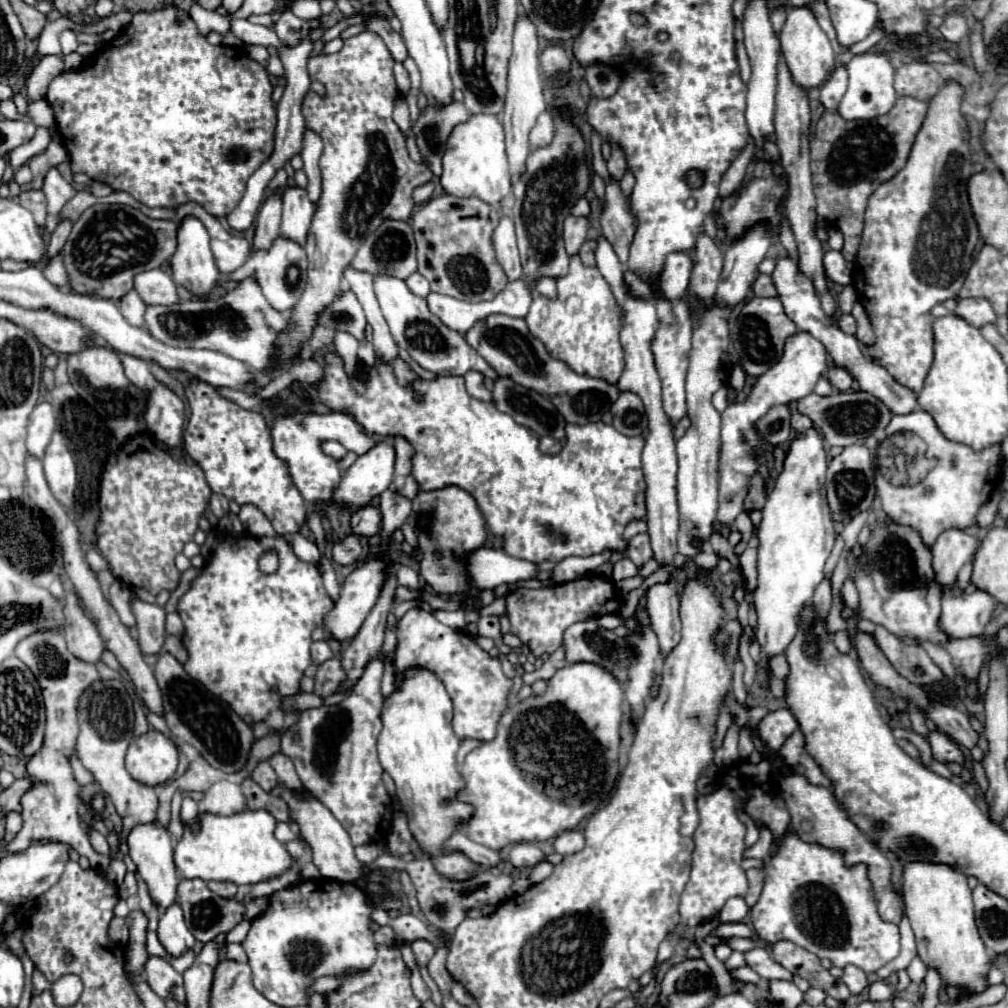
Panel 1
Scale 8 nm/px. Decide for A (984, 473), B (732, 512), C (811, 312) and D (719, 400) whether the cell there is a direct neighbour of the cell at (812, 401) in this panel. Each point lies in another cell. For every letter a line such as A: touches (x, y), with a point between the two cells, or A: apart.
A: touches (887, 424)
B: touches (802, 396)
C: touches (878, 399)
D: apart

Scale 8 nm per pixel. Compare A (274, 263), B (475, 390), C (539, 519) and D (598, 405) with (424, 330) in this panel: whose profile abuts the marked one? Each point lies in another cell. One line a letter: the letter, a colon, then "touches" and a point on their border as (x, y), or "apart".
A: apart
B: touches (475, 371)
C: touches (450, 374)
D: touches (479, 354)

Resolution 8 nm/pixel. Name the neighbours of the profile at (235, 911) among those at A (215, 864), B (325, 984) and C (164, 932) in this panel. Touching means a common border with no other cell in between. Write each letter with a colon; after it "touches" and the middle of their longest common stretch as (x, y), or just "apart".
A: touches (195, 877)
B: apart
C: touches (186, 921)

